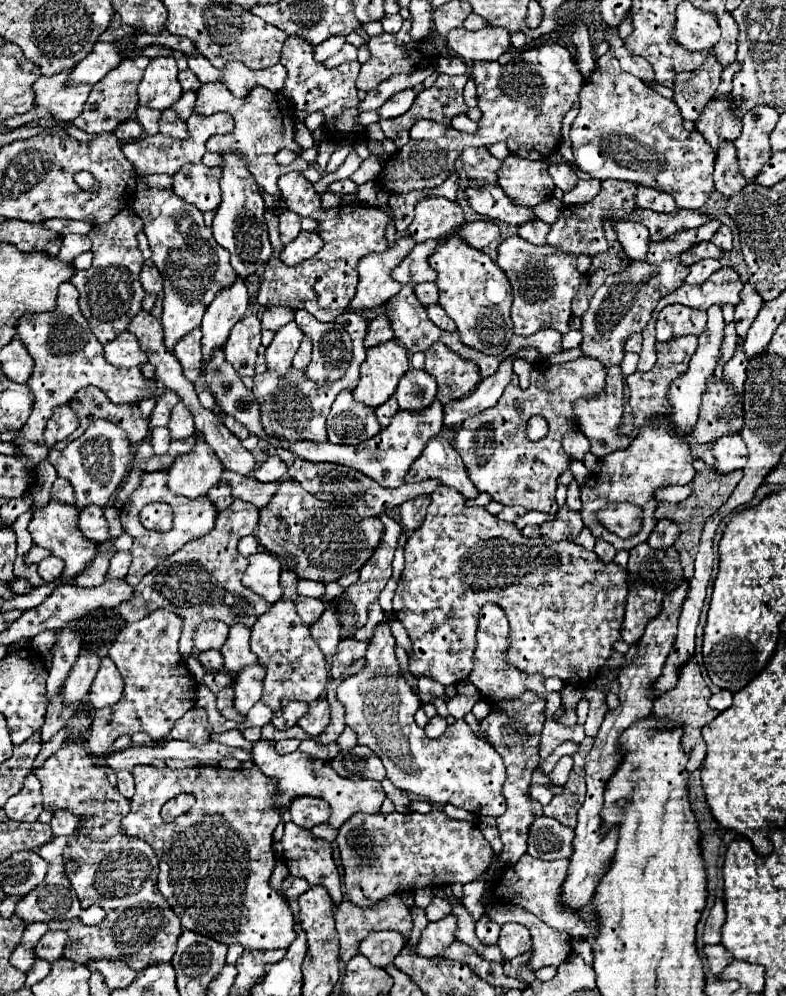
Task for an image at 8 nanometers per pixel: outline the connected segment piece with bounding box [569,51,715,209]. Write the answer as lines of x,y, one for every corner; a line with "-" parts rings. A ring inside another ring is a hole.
607,51
597,59
593,75
581,93
581,111
571,125
575,165
591,177
623,179
635,185
655,187
673,195
677,207
699,209
713,193
715,151
701,133
689,133
681,125
679,107
649,89
641,79
625,73
617,57

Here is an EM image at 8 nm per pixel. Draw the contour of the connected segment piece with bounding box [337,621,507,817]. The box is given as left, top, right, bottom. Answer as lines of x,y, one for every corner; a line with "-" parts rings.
387,621
375,627
365,661
365,669
347,677
337,687
337,699
345,707
347,725
357,733
359,745
369,747
381,757
387,779
391,779
395,787
425,797
431,803
451,803
473,815
503,815
507,809
505,797
501,795
505,765
499,753
487,741
479,739
463,719
449,725
439,739
429,739
425,735
413,719
421,703
399,667
395,637

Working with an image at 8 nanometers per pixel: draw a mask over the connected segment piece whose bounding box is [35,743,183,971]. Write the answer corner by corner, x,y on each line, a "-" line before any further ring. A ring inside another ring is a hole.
77,743
63,745
35,775
41,781
45,809
65,809
85,819
63,851
65,875
83,909
99,905
107,913
95,927
87,927
79,919
47,923
51,931
69,933
63,957
83,965
87,961
123,959
135,971
171,961
183,929
179,917
157,889
159,869
155,851
141,839
121,835
121,819
129,813
129,801
109,783
103,767
95,767
91,755

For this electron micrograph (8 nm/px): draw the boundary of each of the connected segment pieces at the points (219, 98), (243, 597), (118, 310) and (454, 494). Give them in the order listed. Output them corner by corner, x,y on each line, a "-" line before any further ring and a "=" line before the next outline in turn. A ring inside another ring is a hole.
205,83
199,89
195,111
199,115
213,115
215,111
225,111
225,113
233,115
233,119
235,119
233,133
211,137
207,141
207,151
219,153
219,155
239,151
239,155
247,161
247,167
251,169
251,175
255,177
255,181
271,195
279,195
277,179
281,175
285,175
289,171
303,171
303,169
309,167
309,163
303,161
299,155
287,167
283,167
283,165
279,165
275,161
275,155
281,149
291,149
295,153
301,151
301,147
293,141
293,133
295,133
295,107
283,93
273,93
273,91
257,85
255,89
251,89
251,93
245,99
237,99
237,97
233,97
229,93
229,89
223,83
=
235,499
227,509
219,511
217,523
207,535
185,543
177,553
167,557
149,575
145,575
141,583
135,587
133,599
117,607
119,615
127,623
139,621
149,613
153,613
155,609
167,609
179,615
183,619
179,653
185,659
191,655
193,631
205,619
219,619
229,627
237,623
253,627
257,617
261,617
271,609
271,603
263,601
263,597
255,595
251,589
241,585
247,559
239,555
237,543
241,537
253,535
257,523
259,523
259,509
251,503
=
131,209
119,211
109,223
95,225
89,233
93,241
93,265
87,271
77,271
71,283
79,291
79,309
89,321
95,337
105,345
127,329
127,323
141,311
145,291
139,283
143,255
137,247
137,233
143,229
141,217
=
441,485
439,489
435,489
435,493
431,493
431,505
427,509
427,517
423,521
423,525
413,531
413,535
407,539
404,546
405,568
401,578
398,581
397,589
393,598
393,614
405,625
411,643
413,643
413,655
411,655
411,665
409,671
413,677
429,677
433,681
439,681
441,685
455,685
461,683
469,677
471,669
473,669
473,653
475,653
475,633
477,633
477,625
479,625
479,611
481,607
491,601
495,605
499,605
507,619
509,619
509,649
507,649
507,663
513,665
515,669
523,671
523,673
539,673
543,677
559,677
565,683
571,683
575,687
589,687
599,671
603,669
603,665
607,663
607,659
613,653
613,643
621,639
621,623
623,623
623,613
625,613
625,601
627,601
627,573
623,567
609,563
605,565
603,561
599,561
599,557
591,551
587,551
585,547
573,543
573,541
547,541
545,537
537,537
537,539
529,539
525,535
521,535
521,531
507,521
499,521
495,515
487,513
485,507
467,507
463,495
457,489
445,487

